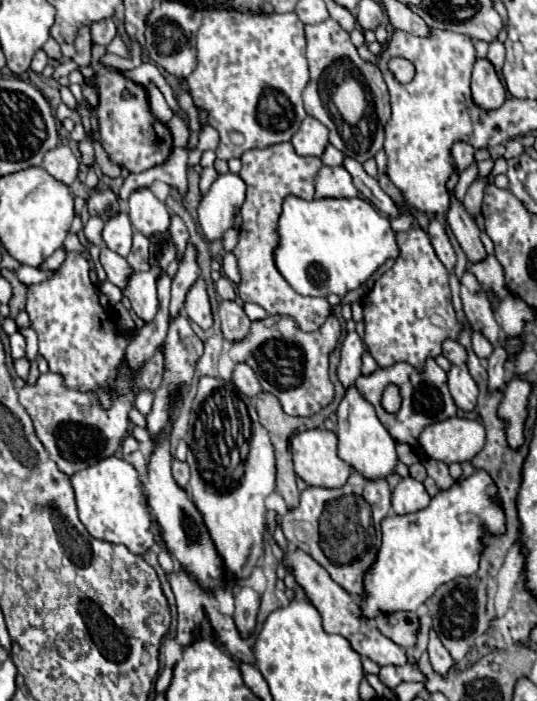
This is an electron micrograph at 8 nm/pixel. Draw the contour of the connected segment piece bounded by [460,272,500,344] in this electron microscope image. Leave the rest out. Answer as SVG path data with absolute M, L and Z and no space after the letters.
M466 272L462 276L462 288L460 288L460 298L464 304L466 318L472 326L472 330L482 332L492 344L498 342L500 332L498 332L498 322L496 314L490 306L490 300L486 298L486 292L482 290L480 282L472 272Z

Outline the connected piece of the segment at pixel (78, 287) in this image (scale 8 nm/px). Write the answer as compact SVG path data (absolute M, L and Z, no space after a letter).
M68 252L64 264L58 272L40 282L28 286L26 312L30 316L32 328L38 334L40 354L46 358L52 372L64 378L64 386L80 392L94 392L102 404L102 408L112 406L112 390L110 384L122 376L134 382L134 394L142 390L160 388L160 380L164 376L164 354L162 348L150 356L136 374L126 368L124 352L132 342L136 330L122 330L116 324L114 312L102 308L98 304L98 290L88 278L88 262L78 252Z

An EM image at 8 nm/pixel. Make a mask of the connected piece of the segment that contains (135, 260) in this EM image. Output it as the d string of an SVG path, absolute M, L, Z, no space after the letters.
M134 232L134 246L128 254L128 264L134 270L150 270L150 250L148 250L148 238L140 232Z

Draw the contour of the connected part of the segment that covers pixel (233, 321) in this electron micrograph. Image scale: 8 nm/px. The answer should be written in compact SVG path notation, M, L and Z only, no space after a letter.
M232 300L222 302L218 316L220 316L220 322L222 322L222 334L224 334L226 340L236 342L236 340L242 340L248 334L250 320L248 320L248 316L244 314L244 310L238 302L232 302Z

